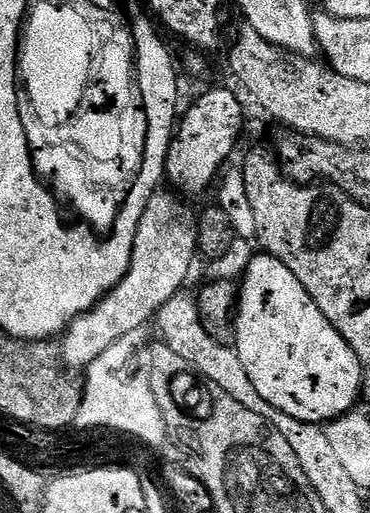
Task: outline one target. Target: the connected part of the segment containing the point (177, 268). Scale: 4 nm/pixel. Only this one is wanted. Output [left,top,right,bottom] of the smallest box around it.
[60,188,199,371]

